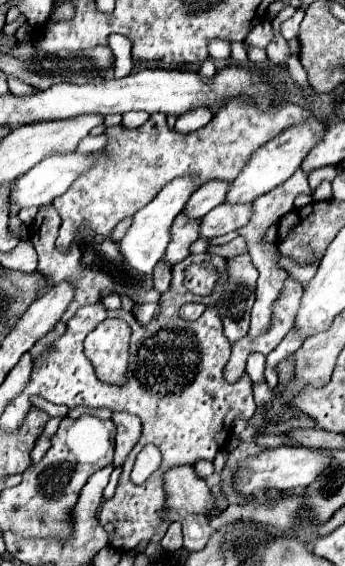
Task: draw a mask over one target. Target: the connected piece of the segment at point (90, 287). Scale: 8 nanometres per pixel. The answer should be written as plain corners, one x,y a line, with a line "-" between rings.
40,207
32,225
28,227
30,241
34,243
34,249
38,253
38,271
48,275
48,285
56,285
60,281
70,281
76,287
74,301
62,315
62,321
66,323
82,305
94,304
102,299
102,291
112,291
118,295
128,295
136,305
142,303
158,303
160,293
156,289
144,289
146,275
140,271
132,271
128,263
124,263
124,257
120,255
120,247
110,237
98,237
96,231
90,231
90,227
80,227
76,233
76,239
72,241
68,251
56,249
56,235
58,235
60,219
54,207

